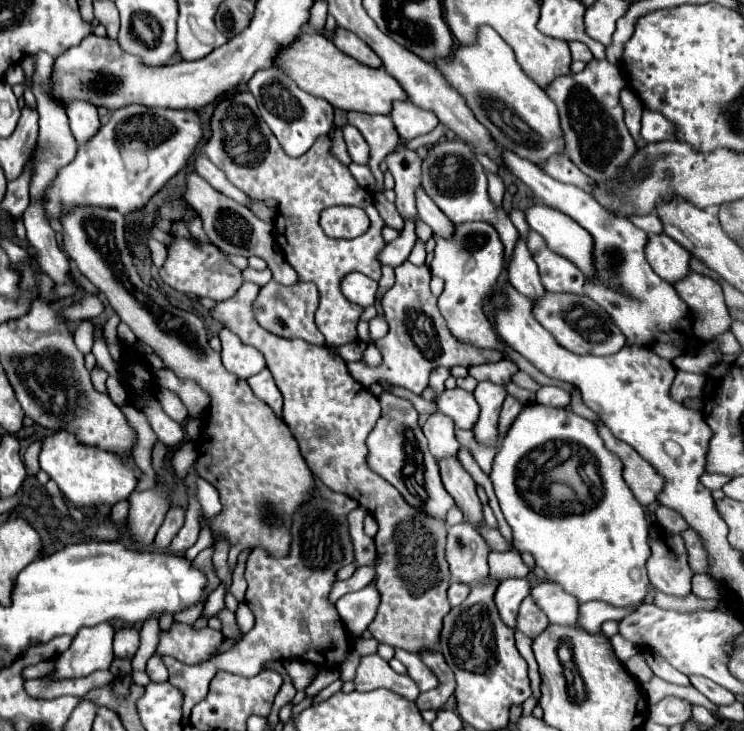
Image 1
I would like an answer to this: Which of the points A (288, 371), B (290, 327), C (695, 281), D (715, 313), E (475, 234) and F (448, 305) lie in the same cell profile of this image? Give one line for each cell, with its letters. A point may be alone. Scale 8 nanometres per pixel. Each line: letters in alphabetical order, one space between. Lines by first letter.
A
B
C D
E F

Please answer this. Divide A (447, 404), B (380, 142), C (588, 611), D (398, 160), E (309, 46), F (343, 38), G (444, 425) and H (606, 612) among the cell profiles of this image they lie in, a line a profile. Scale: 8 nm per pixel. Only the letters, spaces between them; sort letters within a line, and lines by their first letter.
A
B
C H
D
E
F
G

